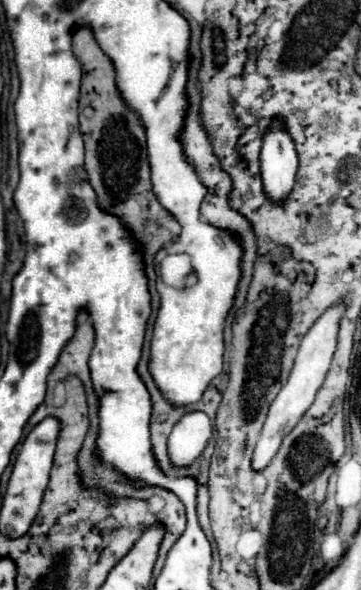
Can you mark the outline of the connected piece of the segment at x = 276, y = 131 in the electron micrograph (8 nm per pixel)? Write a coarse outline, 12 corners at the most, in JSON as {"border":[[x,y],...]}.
{"border":[[274,121],[262,137],[264,195],[282,205],[294,189],[294,141]]}

